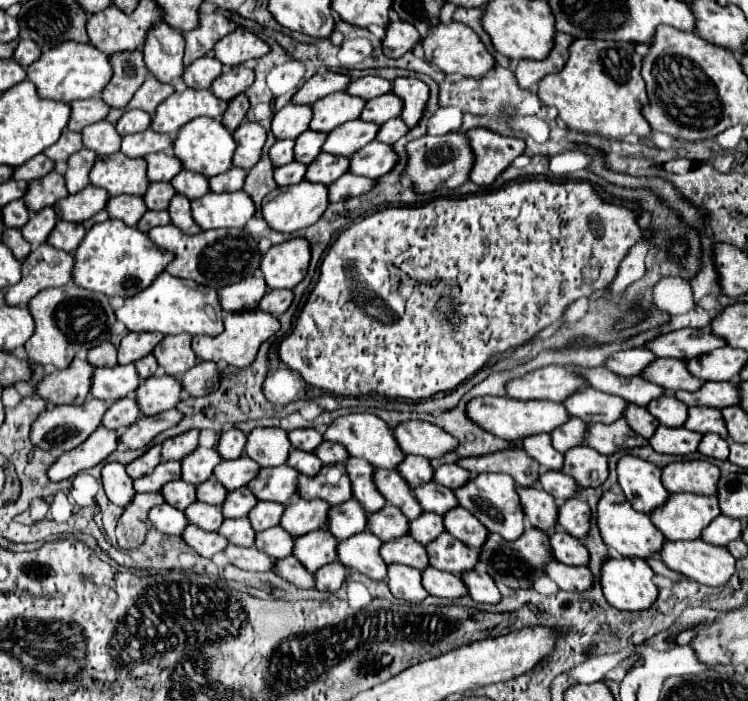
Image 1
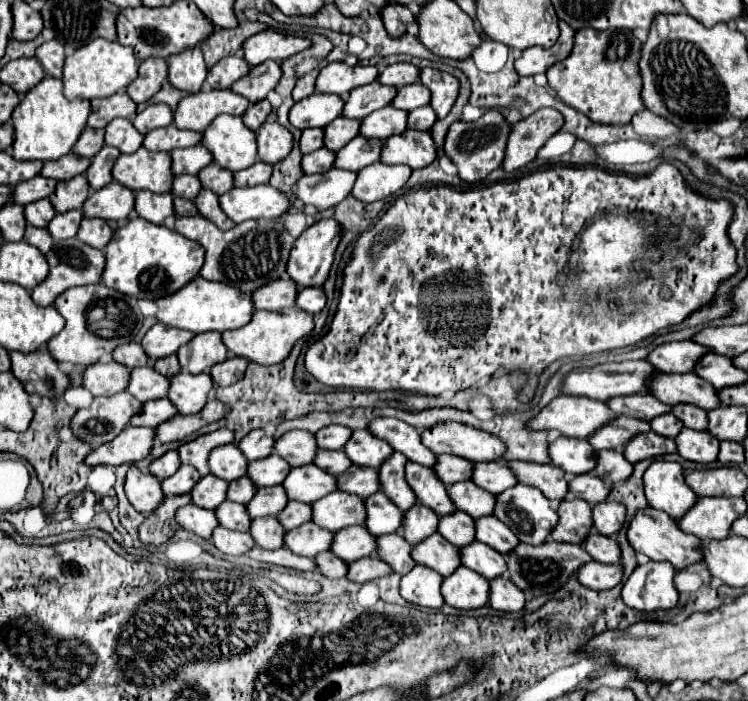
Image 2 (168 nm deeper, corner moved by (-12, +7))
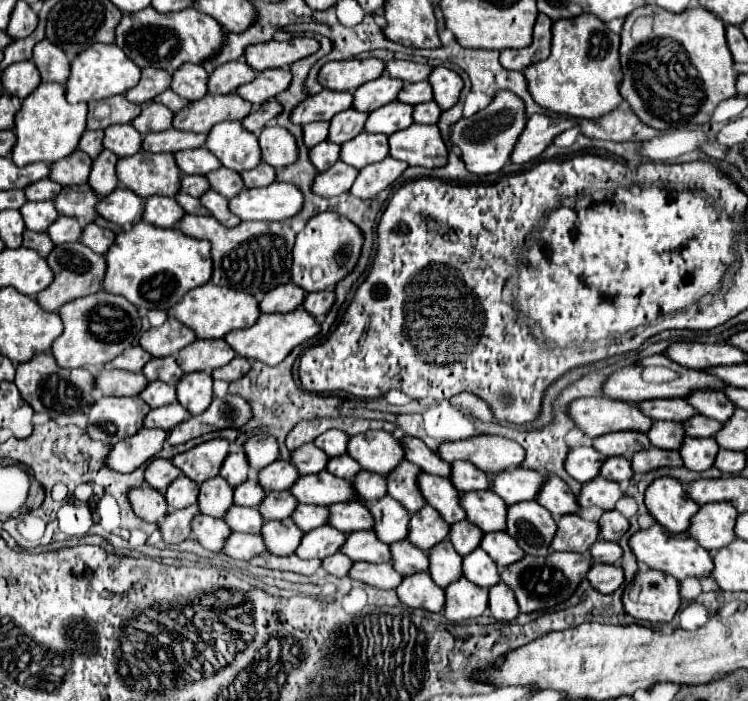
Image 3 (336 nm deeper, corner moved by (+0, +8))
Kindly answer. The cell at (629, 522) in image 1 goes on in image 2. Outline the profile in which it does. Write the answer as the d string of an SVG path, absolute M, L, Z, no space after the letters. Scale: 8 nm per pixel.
M648 507L646 511L636 513L636 517L632 519L632 523L628 527L628 541L636 549L636 553L644 553L652 561L668 561L678 571L686 569L692 563L702 561L702 553L700 553L702 541L694 535L684 533L672 517L668 517L664 511L652 509L652 507Z

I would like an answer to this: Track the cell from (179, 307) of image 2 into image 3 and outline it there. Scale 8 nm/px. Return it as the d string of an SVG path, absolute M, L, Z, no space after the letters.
M206 282L204 286L186 292L186 296L178 304L170 306L166 314L182 322L190 330L194 330L198 338L224 338L224 334L228 334L230 330L252 326L260 316L260 310L258 310L258 300L254 296Z

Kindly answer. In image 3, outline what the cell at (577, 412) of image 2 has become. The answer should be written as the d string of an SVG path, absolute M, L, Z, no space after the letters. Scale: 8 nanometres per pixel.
M604 396L572 400L568 404L568 416L588 438L596 438L618 430L646 432L652 424L652 420L644 416L636 404Z

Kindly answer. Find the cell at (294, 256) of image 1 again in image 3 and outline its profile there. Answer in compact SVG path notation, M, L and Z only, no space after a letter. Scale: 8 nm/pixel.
M322 212L308 220L306 228L296 234L292 250L292 282L306 292L318 292L334 286L350 274L358 262L362 248L362 234L344 216L336 212Z

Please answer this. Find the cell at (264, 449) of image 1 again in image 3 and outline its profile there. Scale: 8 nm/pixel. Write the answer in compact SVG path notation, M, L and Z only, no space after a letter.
M308 442L290 452L290 462L298 468L300 474L316 474L326 468L328 456L320 448L316 448L312 442Z

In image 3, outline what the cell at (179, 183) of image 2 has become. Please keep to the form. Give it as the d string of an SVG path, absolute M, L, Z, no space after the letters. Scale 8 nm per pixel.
M182 176L180 180L180 190L184 190L190 196L200 196L204 194L204 190L208 190L208 180L204 176Z

